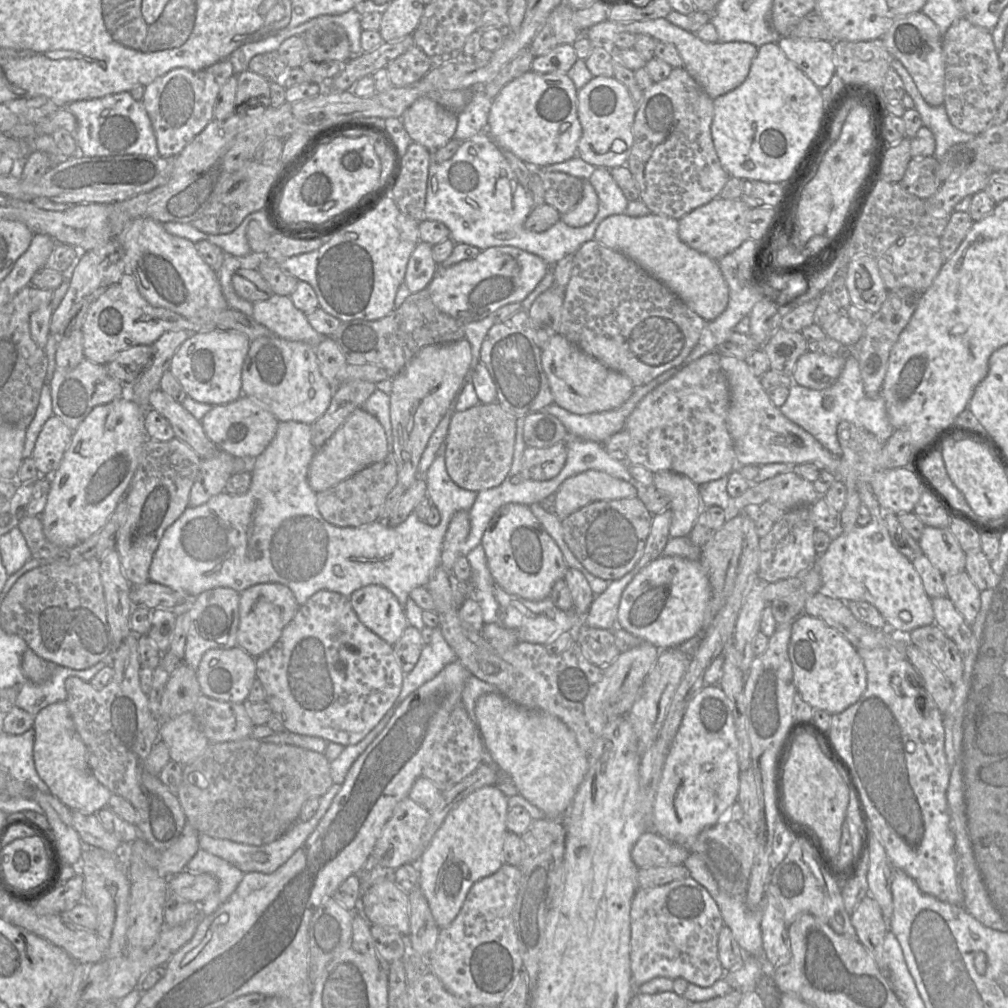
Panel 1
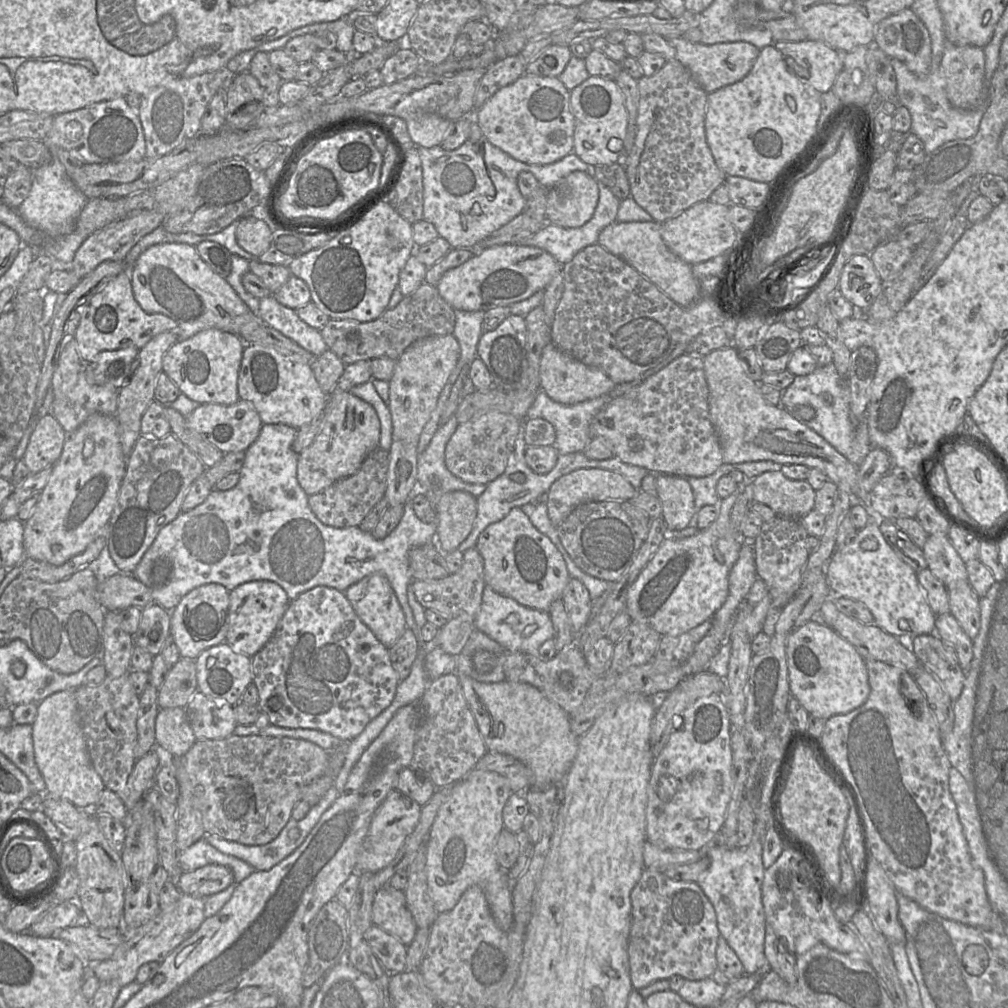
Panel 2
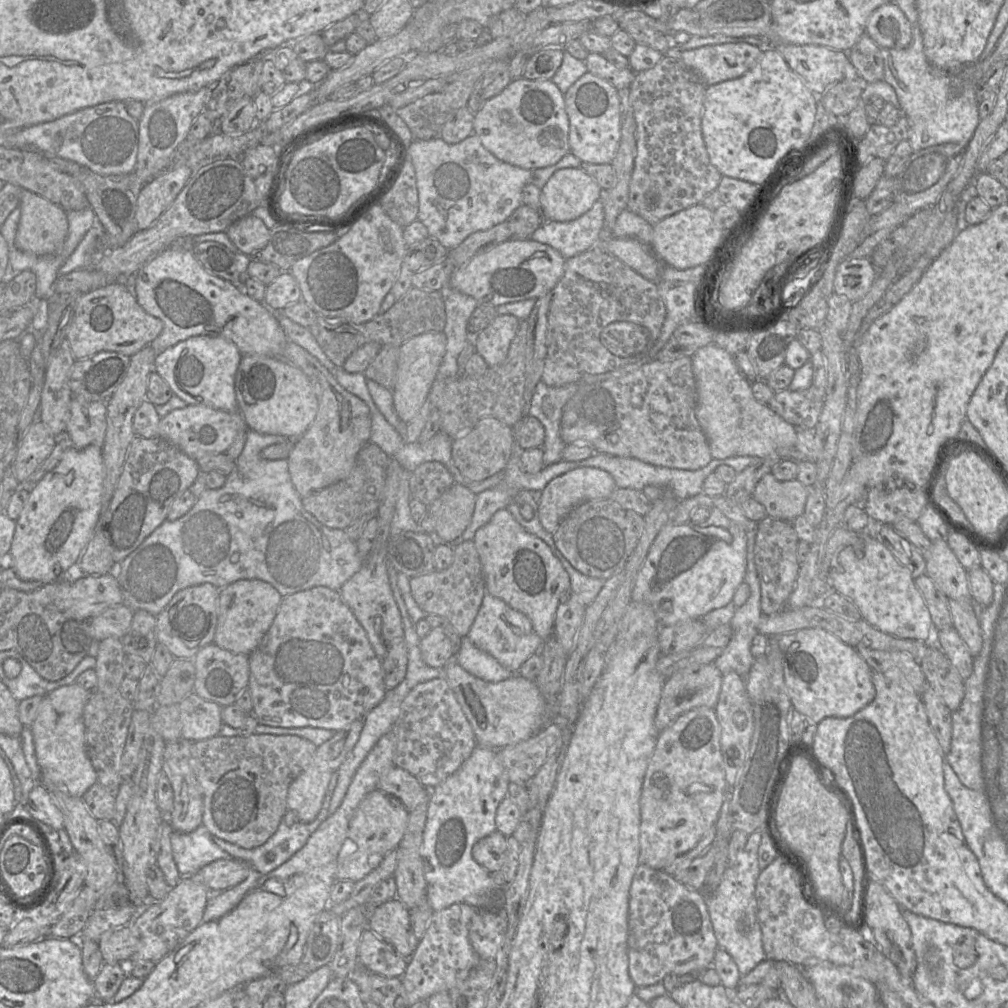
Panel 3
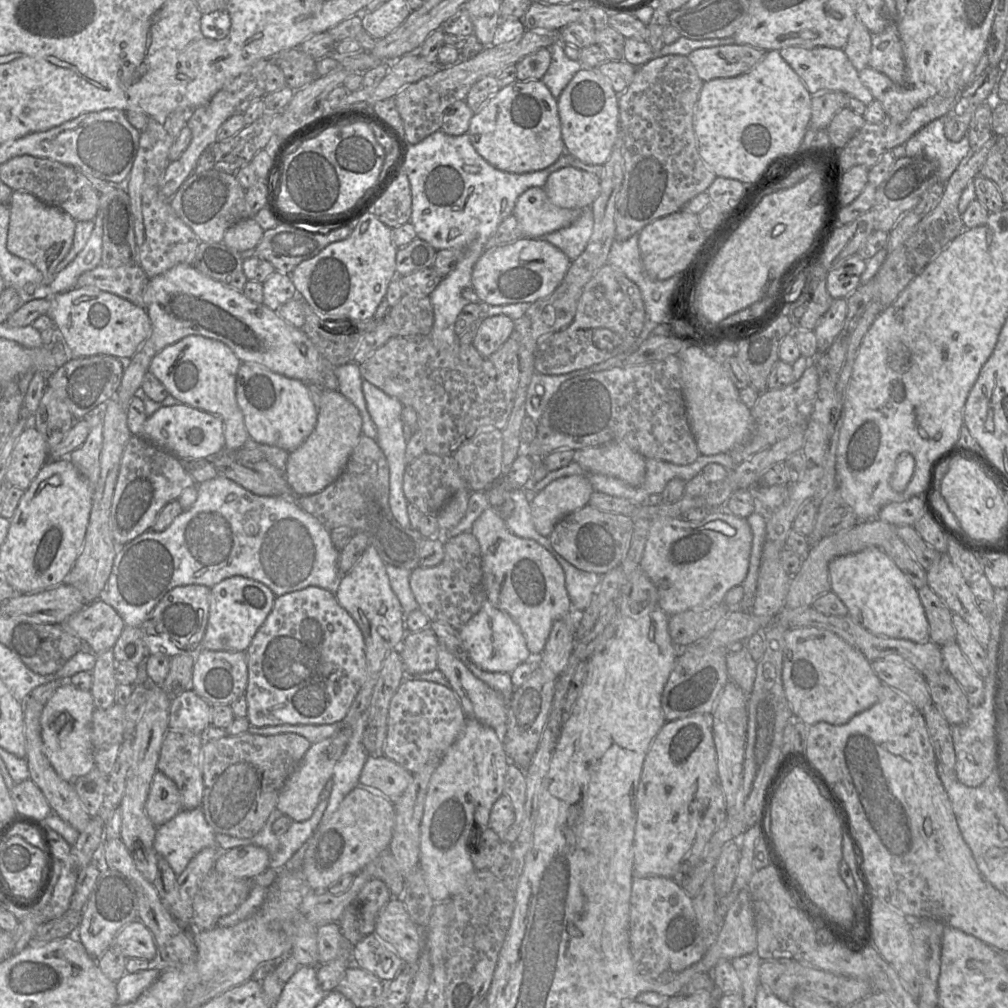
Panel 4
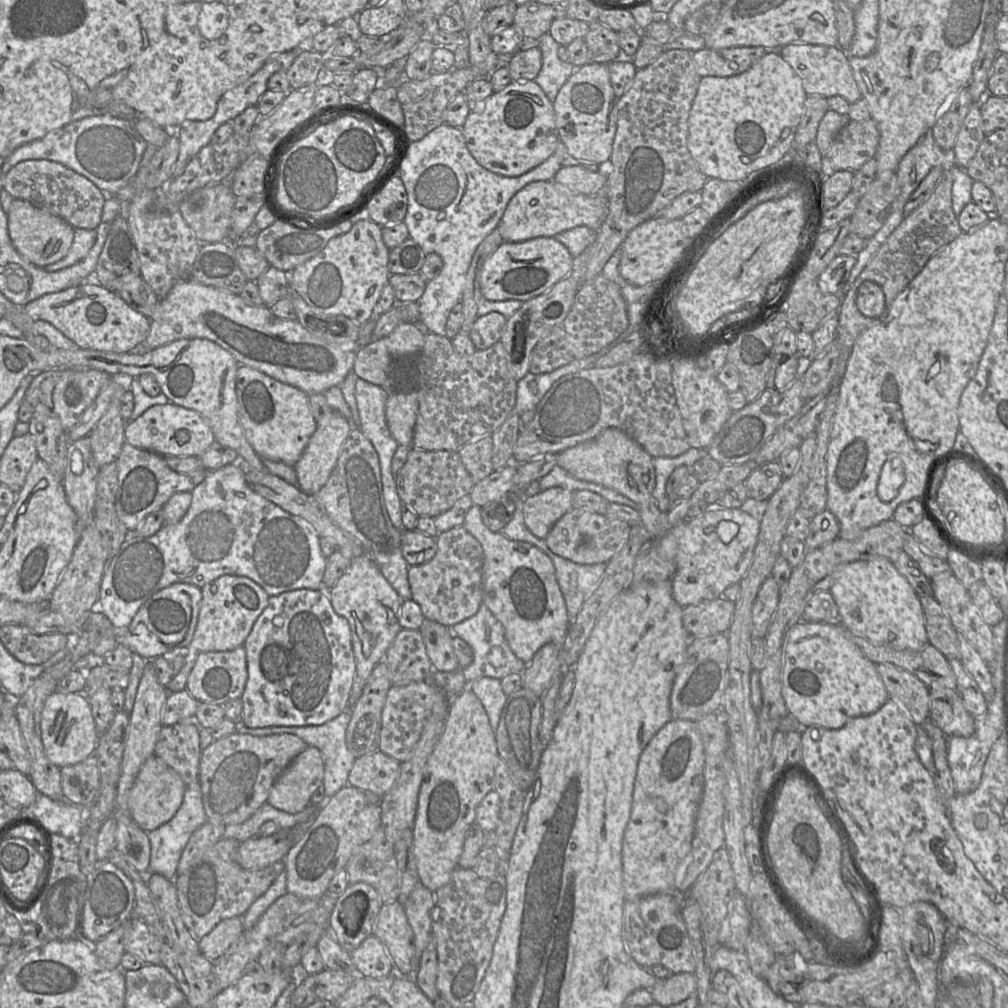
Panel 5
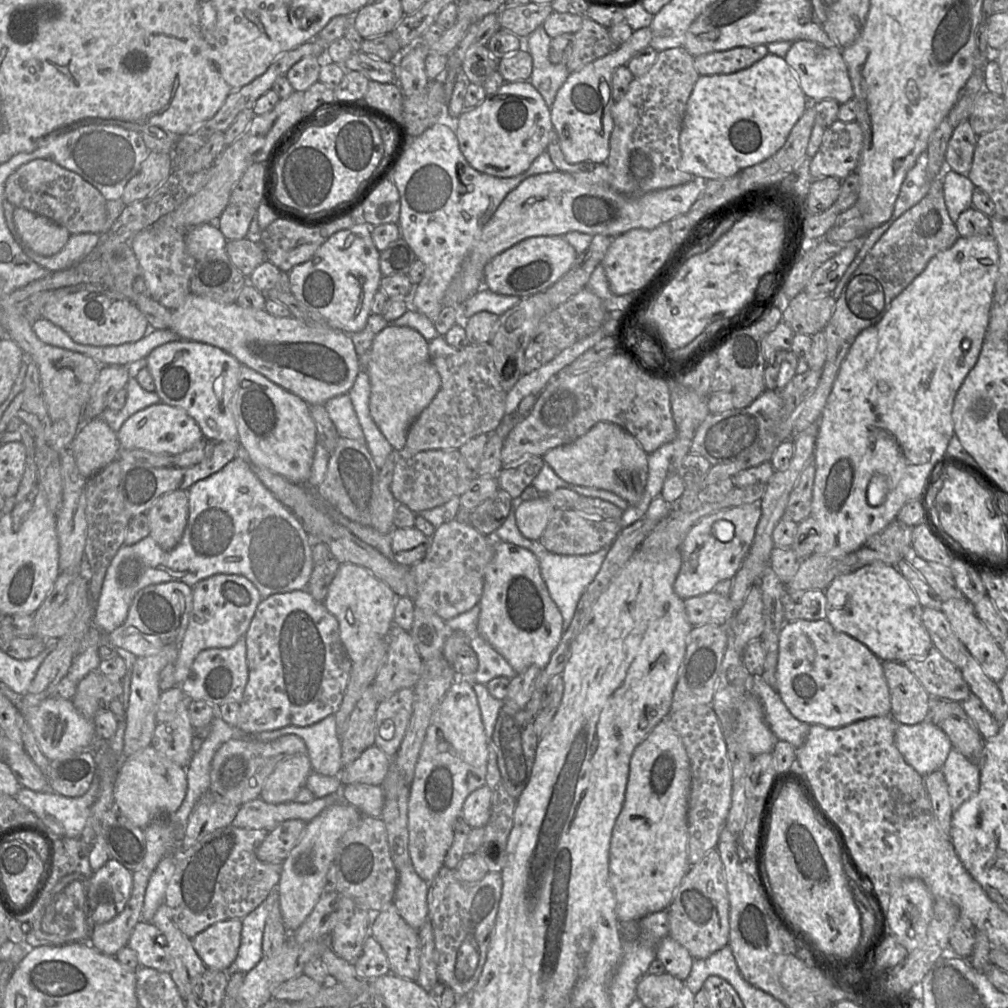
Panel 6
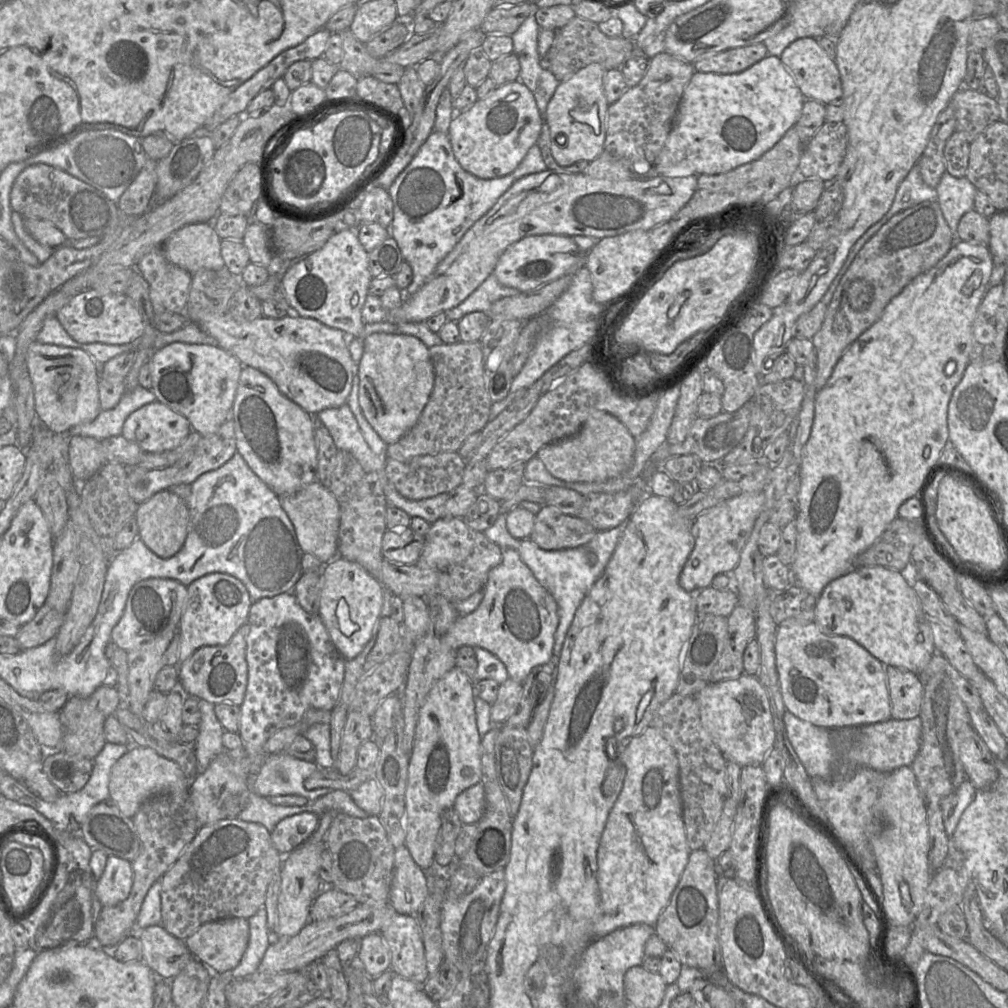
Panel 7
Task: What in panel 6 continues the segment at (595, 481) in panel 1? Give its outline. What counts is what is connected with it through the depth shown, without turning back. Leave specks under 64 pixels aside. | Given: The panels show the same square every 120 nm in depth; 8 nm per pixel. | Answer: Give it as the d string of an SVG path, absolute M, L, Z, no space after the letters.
M540 495L530 501L517 501L515 505L516 524L522 535L537 541L544 532L555 507L547 495Z

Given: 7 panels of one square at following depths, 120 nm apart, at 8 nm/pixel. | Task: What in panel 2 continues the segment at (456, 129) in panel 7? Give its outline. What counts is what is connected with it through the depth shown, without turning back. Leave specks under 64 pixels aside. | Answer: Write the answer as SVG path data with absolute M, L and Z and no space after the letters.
M524 74L496 91L480 109L473 110L469 117L478 124L491 144L526 164L554 163L573 151L575 119L570 108L570 91L558 77Z

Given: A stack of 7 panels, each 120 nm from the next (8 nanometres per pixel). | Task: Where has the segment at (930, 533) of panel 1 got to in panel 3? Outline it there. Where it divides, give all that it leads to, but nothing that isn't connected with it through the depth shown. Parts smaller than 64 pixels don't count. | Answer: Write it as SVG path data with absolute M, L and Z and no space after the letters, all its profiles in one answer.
M931 541L931 547L926 555L925 574L948 599L972 599L968 571L959 562L947 541Z

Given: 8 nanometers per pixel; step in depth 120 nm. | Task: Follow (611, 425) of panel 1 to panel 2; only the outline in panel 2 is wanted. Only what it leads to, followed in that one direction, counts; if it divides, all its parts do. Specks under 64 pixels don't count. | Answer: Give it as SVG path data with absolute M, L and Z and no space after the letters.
M540 389L526 417L542 418L553 425L556 440L552 445L559 455L582 452L592 440L589 431L591 420L611 400L609 395L604 394L595 399L563 405L553 401Z

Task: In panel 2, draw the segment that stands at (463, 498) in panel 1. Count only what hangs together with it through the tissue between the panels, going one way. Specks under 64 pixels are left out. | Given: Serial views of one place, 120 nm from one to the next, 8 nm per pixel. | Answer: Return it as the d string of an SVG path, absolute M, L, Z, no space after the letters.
M455 415L441 425L426 449L417 458L417 488L430 500L433 510L441 496L451 491L466 491L475 498L487 485L466 483L454 476L445 465L445 448L458 426Z

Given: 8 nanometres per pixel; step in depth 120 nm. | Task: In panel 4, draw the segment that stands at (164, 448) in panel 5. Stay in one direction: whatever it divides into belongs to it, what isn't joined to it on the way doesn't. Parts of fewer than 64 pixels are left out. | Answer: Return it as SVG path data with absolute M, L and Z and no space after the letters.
M183 403L157 410L147 418L139 436L179 459L211 459L224 451L226 443L224 422L219 416Z

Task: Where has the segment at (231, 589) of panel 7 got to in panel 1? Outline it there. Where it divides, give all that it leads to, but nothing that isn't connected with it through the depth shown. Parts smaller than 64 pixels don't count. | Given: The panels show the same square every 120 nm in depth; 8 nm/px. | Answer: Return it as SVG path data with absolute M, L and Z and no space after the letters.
M261 583L240 593L237 647L254 658L268 651L280 638L283 629L299 609L292 591L280 583Z

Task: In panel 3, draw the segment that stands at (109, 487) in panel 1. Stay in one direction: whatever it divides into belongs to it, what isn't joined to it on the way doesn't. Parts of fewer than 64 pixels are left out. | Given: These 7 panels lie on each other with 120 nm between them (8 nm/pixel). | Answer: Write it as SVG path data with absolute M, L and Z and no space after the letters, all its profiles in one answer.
M89 445L78 449L70 446L59 463L34 485L17 518L9 551L9 566L24 581L40 582L44 585L63 580L64 573L77 562L91 540L102 515L102 495L105 467L102 447Z

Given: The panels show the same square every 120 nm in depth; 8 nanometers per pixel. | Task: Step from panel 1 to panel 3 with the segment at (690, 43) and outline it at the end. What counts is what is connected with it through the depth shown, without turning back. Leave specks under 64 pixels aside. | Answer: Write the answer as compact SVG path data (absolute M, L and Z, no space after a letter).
M745 42L707 45L679 53L682 61L711 86L744 75L759 59L762 46Z

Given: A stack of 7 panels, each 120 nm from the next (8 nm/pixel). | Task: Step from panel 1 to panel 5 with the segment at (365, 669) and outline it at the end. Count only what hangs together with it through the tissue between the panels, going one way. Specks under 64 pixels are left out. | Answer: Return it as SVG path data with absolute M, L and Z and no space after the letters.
M299 589L282 593L269 598L269 603L253 625L253 628L245 640L248 679L241 696L243 705L242 724L248 728L265 728L269 726L308 726L321 725L334 719L349 707L349 697L356 673L356 660L352 648L352 635L349 622L338 615L332 607L327 591Z

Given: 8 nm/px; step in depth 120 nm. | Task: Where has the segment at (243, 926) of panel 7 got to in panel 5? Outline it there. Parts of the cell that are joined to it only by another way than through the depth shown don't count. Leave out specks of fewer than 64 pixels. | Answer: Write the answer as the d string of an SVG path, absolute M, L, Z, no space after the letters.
M242 917L225 919L198 940L200 953L211 962L215 962L238 941L243 932Z

